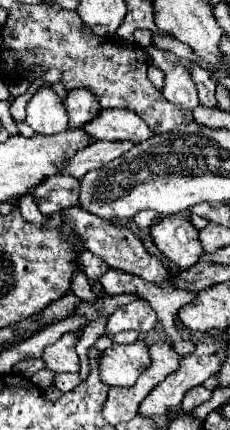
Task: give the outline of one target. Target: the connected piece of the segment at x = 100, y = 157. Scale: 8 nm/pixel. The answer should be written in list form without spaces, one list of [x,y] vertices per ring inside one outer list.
[[[94,141],[92,145],[80,149],[74,153],[74,157],[66,159],[66,165],[62,167],[62,175],[72,175],[76,179],[80,179],[82,175],[86,175],[92,169],[98,169],[106,163],[110,163],[114,157],[126,153],[130,147],[130,141]]]

